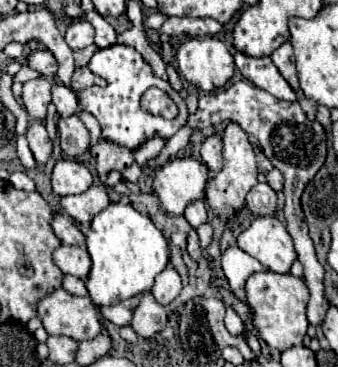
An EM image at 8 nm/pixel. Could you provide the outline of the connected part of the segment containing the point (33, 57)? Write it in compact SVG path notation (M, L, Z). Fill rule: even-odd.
M34 50L28 56L28 66L46 78L56 76L56 70L58 70L58 62L52 56L52 52L48 52L48 50Z

